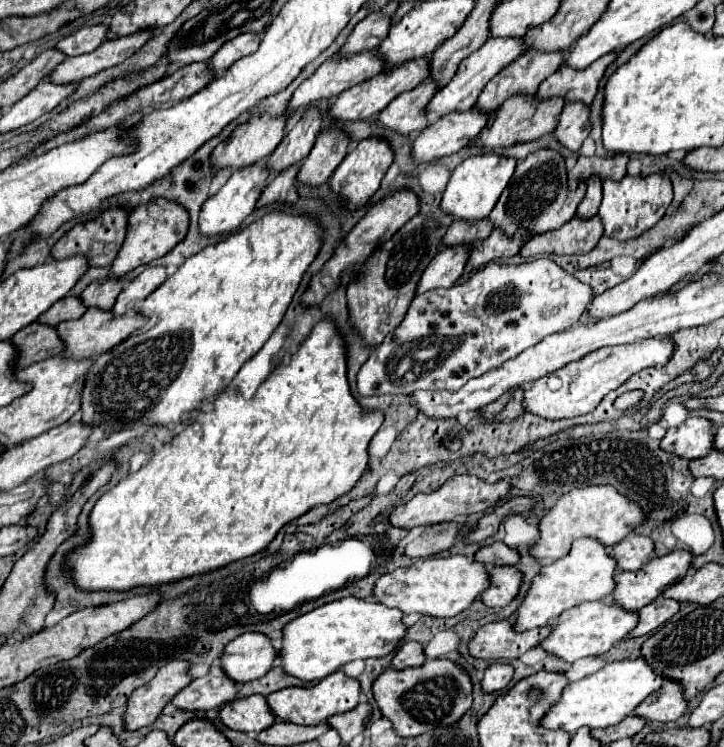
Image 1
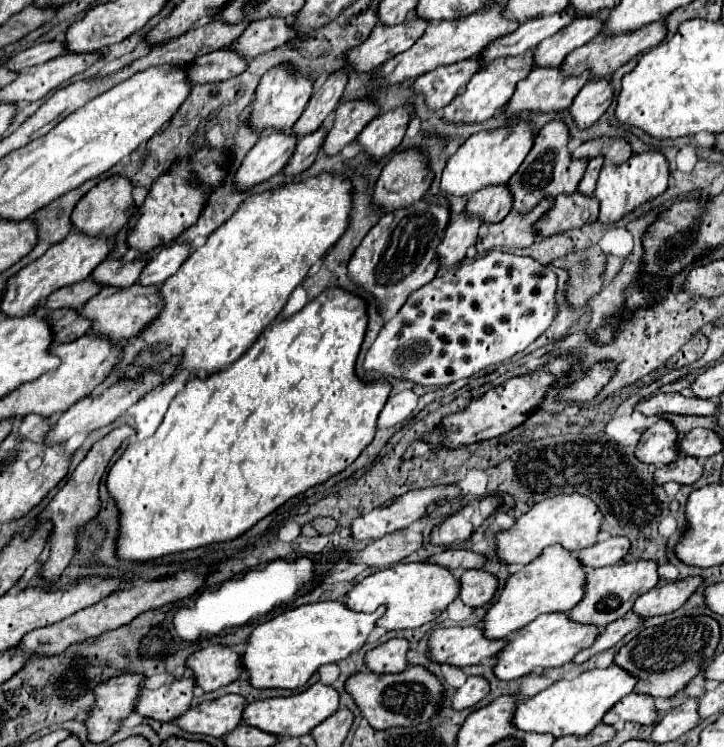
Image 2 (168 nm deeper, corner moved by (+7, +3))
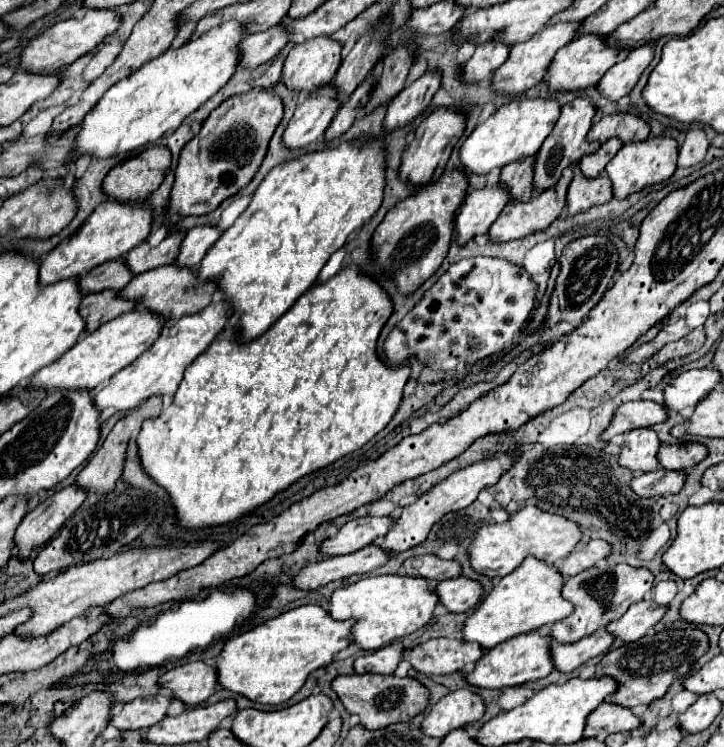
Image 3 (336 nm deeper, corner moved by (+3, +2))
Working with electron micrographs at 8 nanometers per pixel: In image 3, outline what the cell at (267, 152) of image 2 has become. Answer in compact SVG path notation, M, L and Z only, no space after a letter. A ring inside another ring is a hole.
M326 85L324 89L316 91L316 95L302 99L294 111L294 117L284 129L282 145L294 151L294 149L304 149L312 141L322 137L328 123L332 121L334 113L340 107L340 103L336 101L338 99L336 99L336 91L332 85Z

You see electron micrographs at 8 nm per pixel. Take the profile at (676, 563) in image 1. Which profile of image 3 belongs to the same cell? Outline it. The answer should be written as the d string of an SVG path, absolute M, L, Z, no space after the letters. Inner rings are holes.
M610 565L606 571L604 567L586 569L574 577L568 577L562 589L562 595L574 603L574 613L558 623L552 625L552 637L560 643L574 643L586 635L592 635L596 629L606 627L608 621L616 621L628 611L628 605L642 601L644 595L652 589L654 575L646 567L632 567L632 565Z

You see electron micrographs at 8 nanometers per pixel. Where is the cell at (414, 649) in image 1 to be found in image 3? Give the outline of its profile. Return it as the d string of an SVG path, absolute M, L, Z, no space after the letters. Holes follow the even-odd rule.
M394 641L386 647L380 647L364 657L358 657L354 663L356 673L380 673L380 675L394 675L398 663L402 661L404 647L400 641Z

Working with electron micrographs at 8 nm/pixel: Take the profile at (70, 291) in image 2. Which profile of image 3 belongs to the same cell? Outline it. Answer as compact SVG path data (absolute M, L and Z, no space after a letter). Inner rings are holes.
M118 259L118 261L108 261L94 267L88 275L82 275L78 279L78 285L82 295L88 295L88 293L100 293L104 289L120 291L124 289L124 285L128 285L130 279L132 279L132 273L124 265L124 261Z

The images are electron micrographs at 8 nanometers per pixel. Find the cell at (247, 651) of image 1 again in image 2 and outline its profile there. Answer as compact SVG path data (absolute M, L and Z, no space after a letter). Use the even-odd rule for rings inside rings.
M210 644L190 654L186 668L192 670L196 686L202 688L202 692L214 692L238 680L244 672L240 668L240 654L220 644Z

